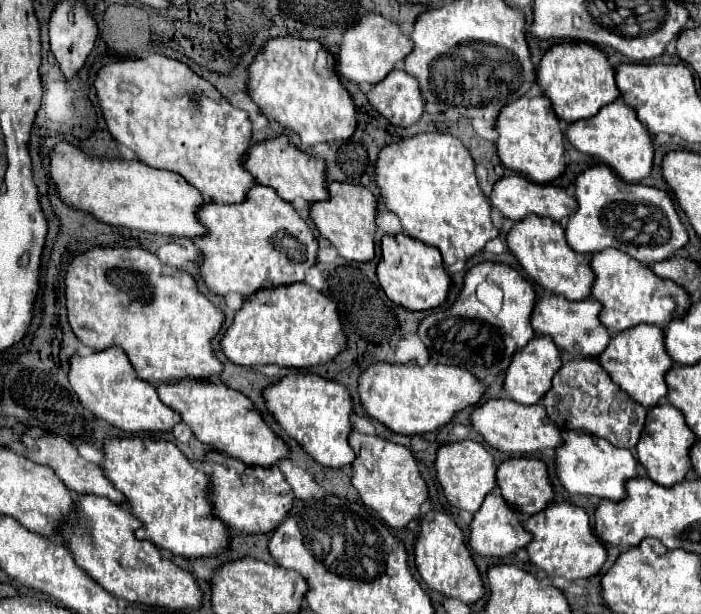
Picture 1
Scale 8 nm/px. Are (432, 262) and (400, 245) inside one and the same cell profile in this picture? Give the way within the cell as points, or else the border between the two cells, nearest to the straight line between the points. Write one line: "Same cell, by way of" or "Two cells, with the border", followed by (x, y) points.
Same cell, by way of (416, 250)

